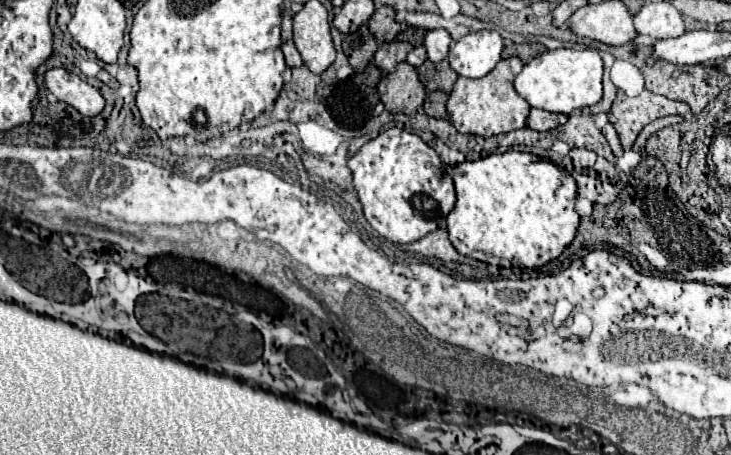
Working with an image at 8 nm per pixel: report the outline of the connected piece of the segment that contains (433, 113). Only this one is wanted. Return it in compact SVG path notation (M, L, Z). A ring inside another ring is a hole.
M433 91L427 99L425 99L425 113L429 117L435 117L435 119L449 119L449 113L445 109L445 103L447 103L447 93L445 91Z

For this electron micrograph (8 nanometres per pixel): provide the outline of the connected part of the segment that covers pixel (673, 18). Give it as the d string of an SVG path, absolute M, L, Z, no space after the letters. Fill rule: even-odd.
M651 1L635 15L635 29L655 41L681 37L685 33L683 15L669 1Z

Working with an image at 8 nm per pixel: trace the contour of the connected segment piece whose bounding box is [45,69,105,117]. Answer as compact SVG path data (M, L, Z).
M51 69L45 75L47 89L63 103L75 107L85 117L97 117L105 109L105 99L99 89L79 79L65 69Z

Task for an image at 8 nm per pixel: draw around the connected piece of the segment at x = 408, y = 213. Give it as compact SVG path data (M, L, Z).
M391 127L367 141L349 161L353 185L369 225L393 243L411 243L425 233L445 227L445 217L455 205L453 179L439 155L415 133Z

